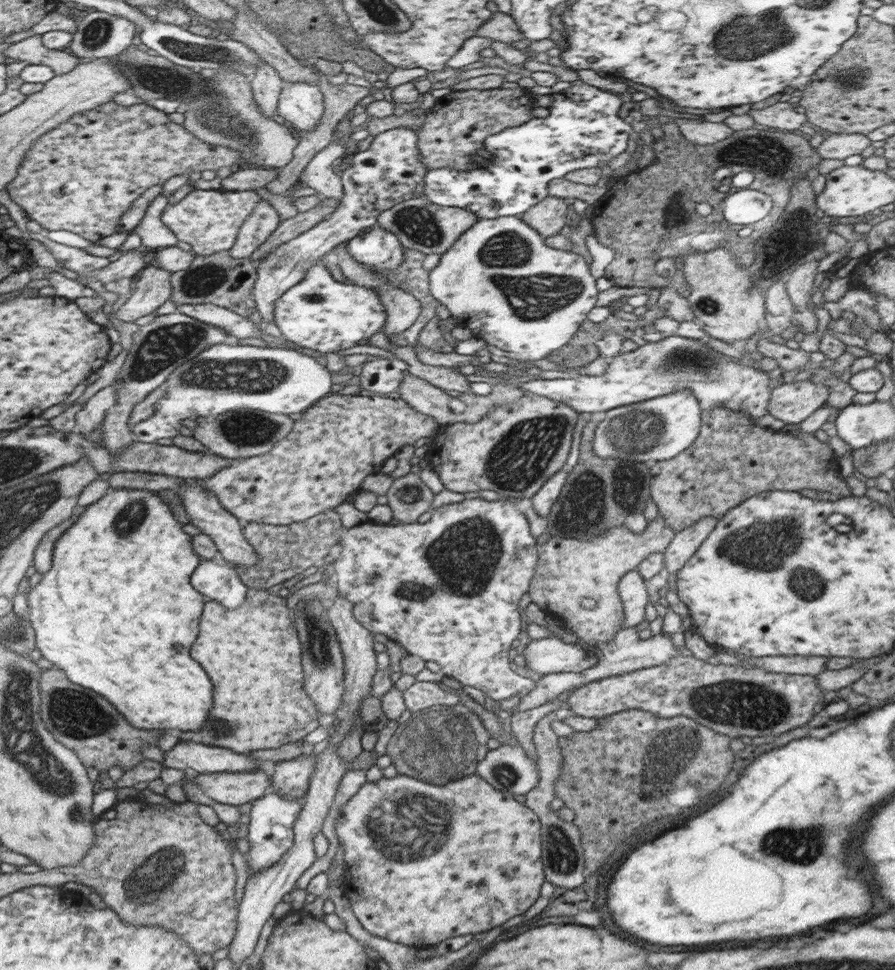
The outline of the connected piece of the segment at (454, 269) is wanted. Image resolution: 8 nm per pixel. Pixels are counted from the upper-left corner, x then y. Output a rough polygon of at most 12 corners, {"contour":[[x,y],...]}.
{"contour":[[520,216],[478,219],[431,295],[520,362],[598,298],[582,256]]}

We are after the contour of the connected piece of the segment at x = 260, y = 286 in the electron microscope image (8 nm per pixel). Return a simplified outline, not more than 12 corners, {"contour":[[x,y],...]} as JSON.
{"contour":[[392,128],[342,172],[338,208],[259,264],[264,320],[323,255],[424,196],[416,132]]}

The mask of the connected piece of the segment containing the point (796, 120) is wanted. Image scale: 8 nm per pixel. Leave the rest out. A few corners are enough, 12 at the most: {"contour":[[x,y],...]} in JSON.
{"contour":[[788,101],[746,114],[758,125],[787,132],[807,121]]}

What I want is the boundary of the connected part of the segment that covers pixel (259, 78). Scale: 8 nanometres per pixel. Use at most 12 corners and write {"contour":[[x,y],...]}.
{"contour":[[262,60],[251,78],[254,100],[266,118],[278,114],[284,81]]}

